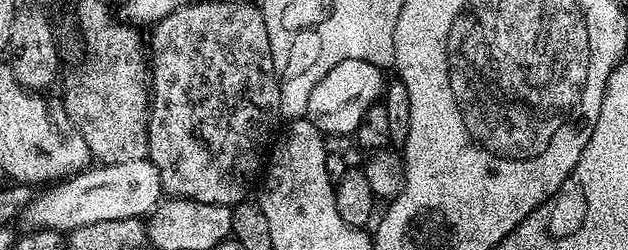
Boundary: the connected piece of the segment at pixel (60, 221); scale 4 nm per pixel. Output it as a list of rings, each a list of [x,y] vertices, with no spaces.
[[[148,159],[131,163],[101,163],[46,188],[42,197],[35,198],[30,205],[28,202],[20,210],[19,220],[29,231],[70,231],[100,220],[141,219],[152,213],[162,200],[161,173],[162,170]]]

